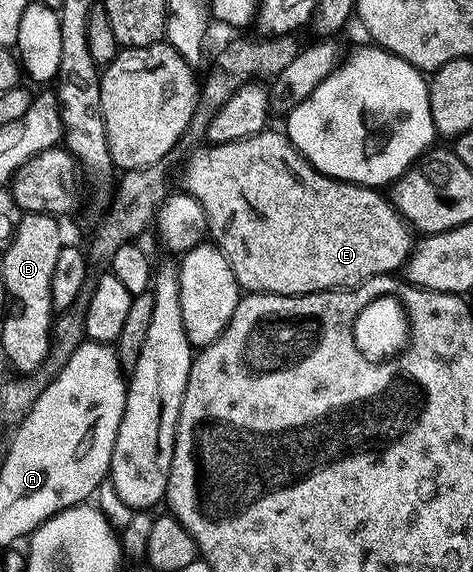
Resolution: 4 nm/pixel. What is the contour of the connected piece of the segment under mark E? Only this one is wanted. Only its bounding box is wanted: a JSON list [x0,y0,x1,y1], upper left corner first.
[183,129,414,295]

